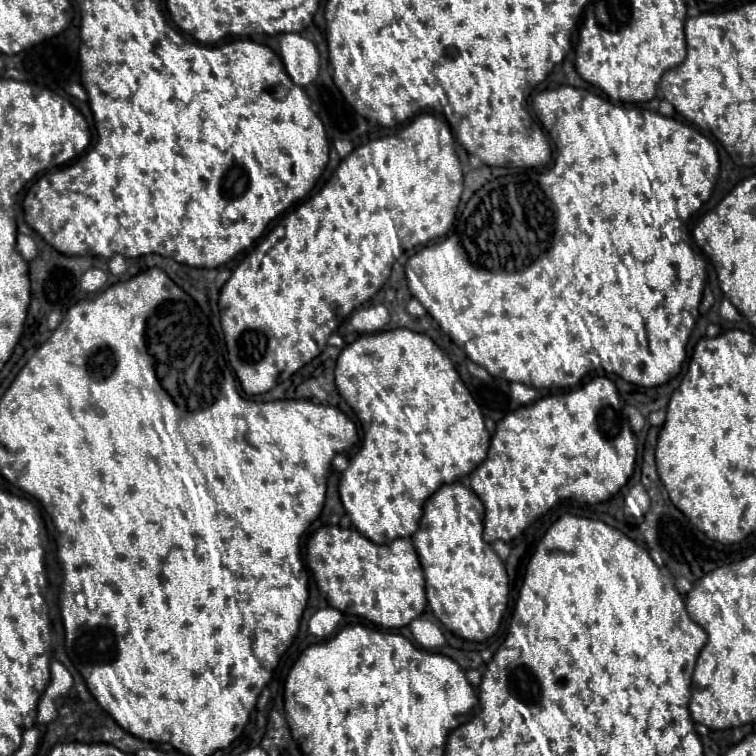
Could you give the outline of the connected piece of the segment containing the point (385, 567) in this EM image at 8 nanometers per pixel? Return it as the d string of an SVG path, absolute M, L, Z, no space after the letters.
M324 526L308 540L306 560L320 594L344 614L362 616L386 630L398 630L422 616L426 608L424 574L410 538L378 546L354 528Z

